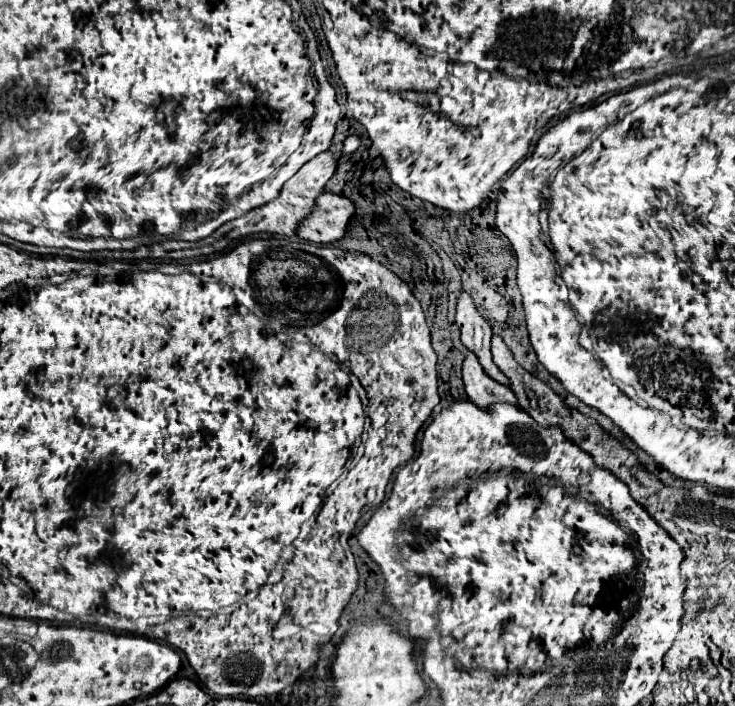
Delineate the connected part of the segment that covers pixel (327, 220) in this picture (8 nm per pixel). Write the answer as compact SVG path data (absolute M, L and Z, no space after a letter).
M325 192L321 198L317 198L317 210L297 230L297 236L315 244L331 244L345 236L353 214L353 200L343 194Z

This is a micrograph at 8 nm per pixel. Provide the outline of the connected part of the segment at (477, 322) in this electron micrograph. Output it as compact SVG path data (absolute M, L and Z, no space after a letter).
M461 290L461 294L459 294L455 324L461 330L461 342L465 344L465 348L469 348L479 358L479 364L483 366L483 370L493 380L497 380L501 384L509 384L509 380L505 380L503 372L491 360L491 336L493 336L491 326L477 312L471 296L465 290Z

